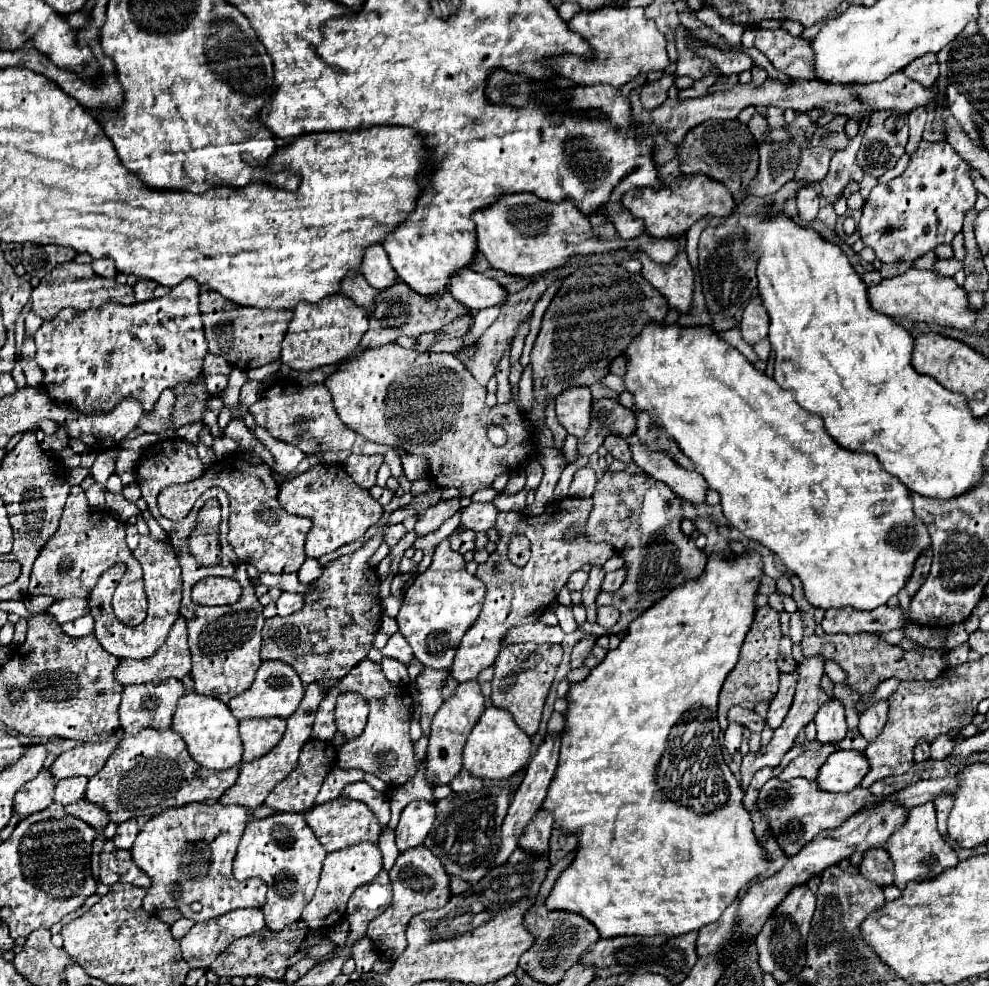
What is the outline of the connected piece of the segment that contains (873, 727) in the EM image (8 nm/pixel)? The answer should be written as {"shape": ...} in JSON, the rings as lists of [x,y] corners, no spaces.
{"shape":[[[882,699],[882,701],[876,701],[874,705],[870,705],[862,715],[860,715],[860,723],[858,723],[858,729],[860,733],[864,735],[866,741],[872,741],[884,727],[886,723],[886,717],[888,717],[888,701]]]}

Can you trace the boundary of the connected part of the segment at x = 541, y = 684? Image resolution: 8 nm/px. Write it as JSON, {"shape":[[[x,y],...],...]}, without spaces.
{"shape":[[[508,643],[502,645],[502,651],[496,657],[492,679],[492,703],[510,711],[514,715],[514,721],[528,735],[536,735],[538,731],[542,707],[560,661],[562,645],[536,645],[536,651],[532,651],[532,645],[528,643]]]}

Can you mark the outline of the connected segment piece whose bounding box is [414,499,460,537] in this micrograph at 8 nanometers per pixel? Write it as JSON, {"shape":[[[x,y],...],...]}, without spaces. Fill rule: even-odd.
{"shape":[[[458,499],[438,501],[436,505],[428,507],[424,513],[418,515],[418,521],[416,521],[414,531],[418,533],[418,537],[428,535],[428,533],[436,531],[446,519],[450,519],[458,509],[460,509],[460,501],[458,501]]]}

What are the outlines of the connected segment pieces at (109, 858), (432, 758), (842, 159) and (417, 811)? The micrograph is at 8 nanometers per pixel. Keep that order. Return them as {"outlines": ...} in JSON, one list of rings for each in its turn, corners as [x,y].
{"outlines":[[[[106,839],[100,851],[100,883],[130,883],[138,887],[150,887],[148,875],[140,867],[136,867],[130,851],[118,849],[112,839]]],[[[466,681],[456,687],[456,693],[450,699],[446,699],[442,707],[438,709],[438,713],[434,715],[432,733],[428,739],[428,755],[426,755],[426,761],[428,761],[426,777],[432,783],[432,787],[448,785],[456,777],[456,773],[462,769],[462,747],[474,723],[478,721],[480,713],[484,711],[484,707],[486,707],[486,701],[480,693],[478,681]]],[[[862,123],[860,133],[850,139],[850,143],[848,143],[848,147],[844,151],[836,151],[832,155],[830,171],[828,171],[828,175],[820,183],[822,185],[822,195],[828,201],[832,201],[832,203],[842,195],[842,191],[844,191],[844,187],[846,187],[848,181],[852,181],[852,179],[854,181],[860,181],[862,175],[864,175],[862,169],[860,169],[860,165],[856,163],[856,151],[858,151],[858,147],[862,143],[864,125],[866,123]]],[[[412,801],[400,815],[396,827],[396,845],[400,851],[422,845],[434,823],[436,805],[430,801]]]]}

